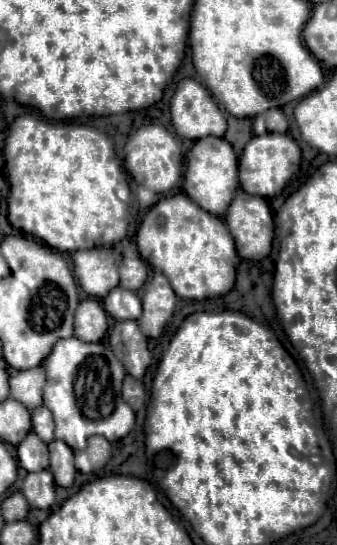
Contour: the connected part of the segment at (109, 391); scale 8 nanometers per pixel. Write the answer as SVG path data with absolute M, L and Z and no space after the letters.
M76 337L60 339L42 367L46 371L44 405L54 415L56 439L64 439L72 449L84 449L90 435L102 435L114 443L130 433L136 421L134 411L120 395L126 371L102 343L84 343Z

